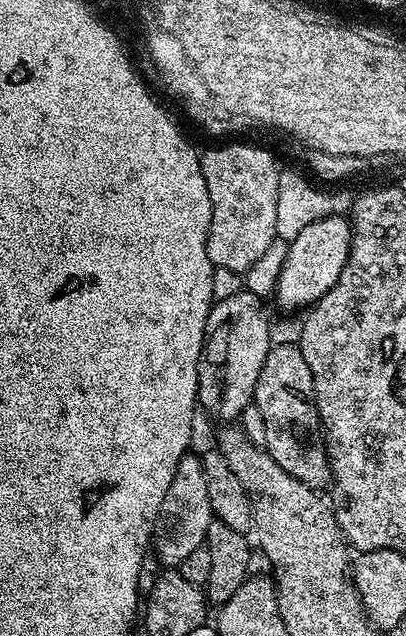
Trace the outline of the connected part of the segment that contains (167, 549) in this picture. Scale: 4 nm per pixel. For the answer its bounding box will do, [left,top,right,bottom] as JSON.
[151,454,215,566]

